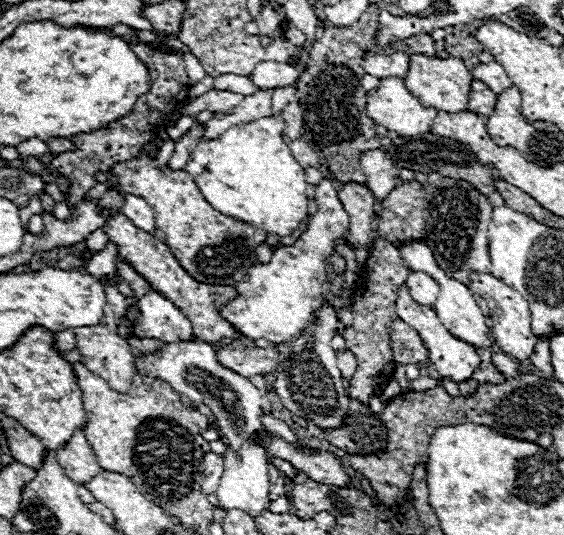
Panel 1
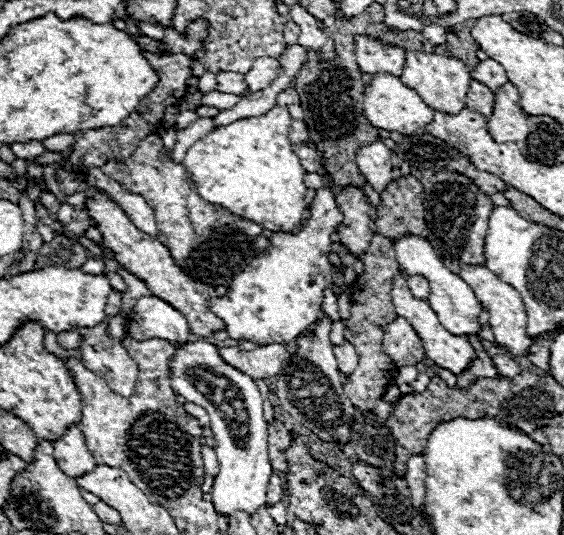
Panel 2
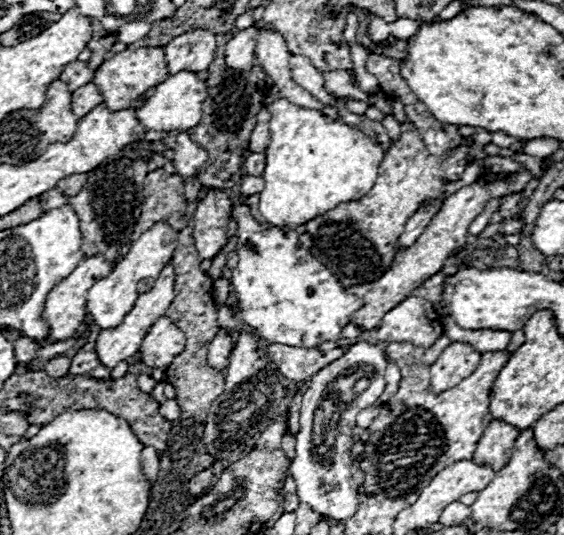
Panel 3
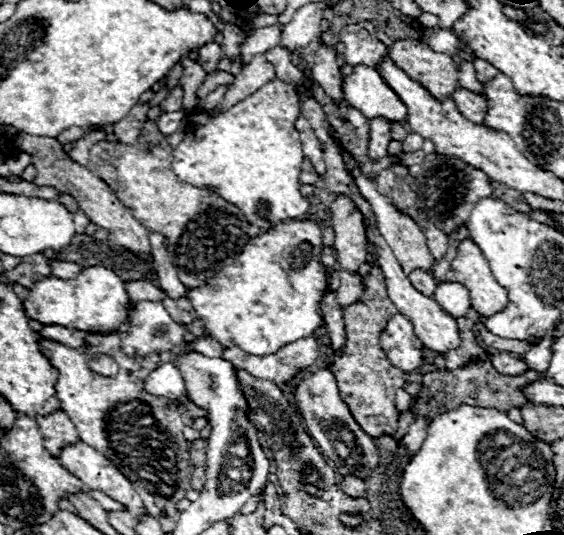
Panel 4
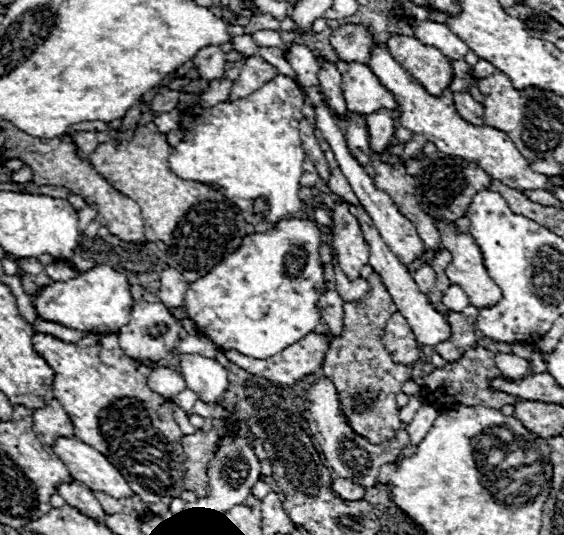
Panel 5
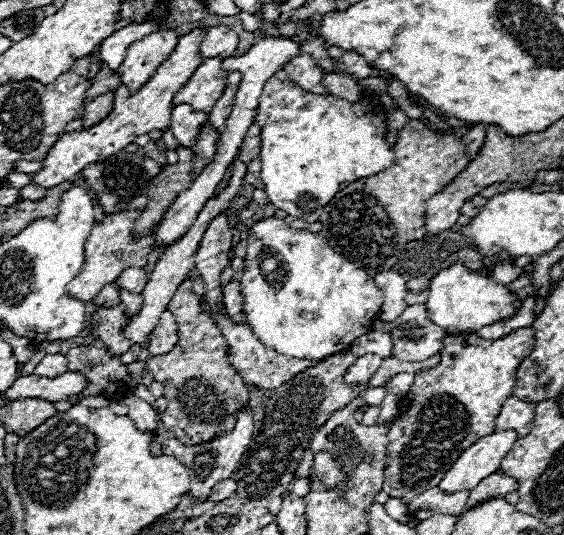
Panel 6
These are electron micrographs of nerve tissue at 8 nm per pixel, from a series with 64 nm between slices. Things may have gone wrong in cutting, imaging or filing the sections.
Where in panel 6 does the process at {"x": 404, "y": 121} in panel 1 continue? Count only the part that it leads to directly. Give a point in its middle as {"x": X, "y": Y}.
{"x": 207, "y": 82}

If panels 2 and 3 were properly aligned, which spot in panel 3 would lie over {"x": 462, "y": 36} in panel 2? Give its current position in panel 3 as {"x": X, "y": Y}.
{"x": 101, "y": 36}

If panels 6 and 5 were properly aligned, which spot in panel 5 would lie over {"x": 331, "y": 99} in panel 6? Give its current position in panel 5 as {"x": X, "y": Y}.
{"x": 232, "y": 99}

